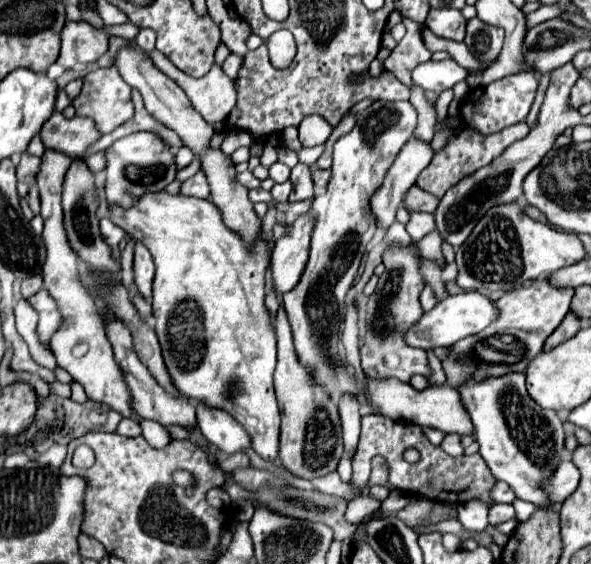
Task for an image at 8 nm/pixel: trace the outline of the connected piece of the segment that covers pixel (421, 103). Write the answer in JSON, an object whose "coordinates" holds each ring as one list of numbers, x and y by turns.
{"coordinates":[[411,84,411,98,409,102,415,106,418,113,418,126,413,132,413,138,423,140,423,142,431,142,433,134,435,134,435,108,433,104,425,98,425,90,419,88,417,84]]}

